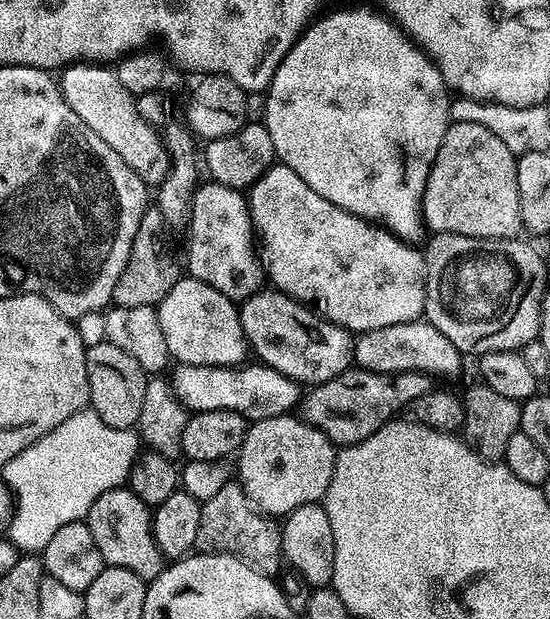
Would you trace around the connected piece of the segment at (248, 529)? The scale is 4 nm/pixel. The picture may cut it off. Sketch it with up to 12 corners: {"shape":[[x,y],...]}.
{"shape":[[230,480],[202,503],[194,549],[270,576],[280,527]]}

